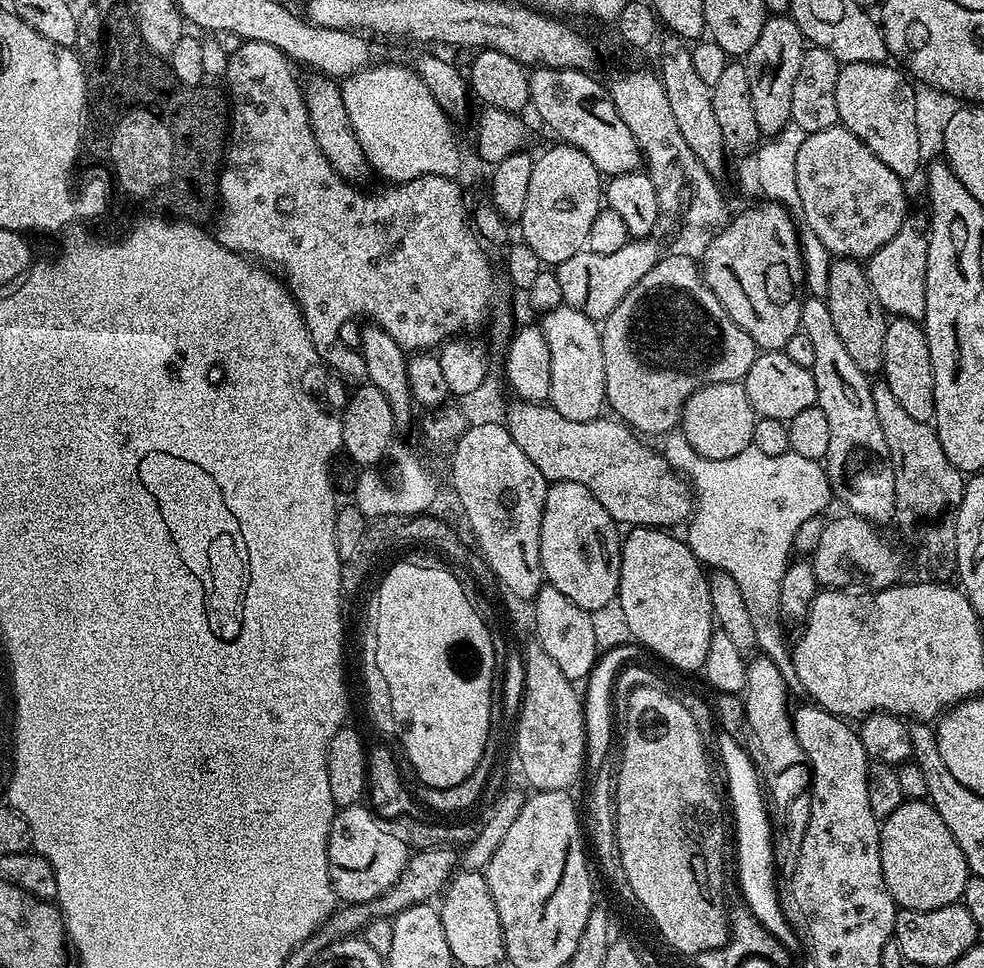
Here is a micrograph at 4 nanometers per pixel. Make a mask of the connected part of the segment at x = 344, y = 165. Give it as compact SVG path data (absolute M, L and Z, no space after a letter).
M312 74L312 77L302 84L304 90L304 105L310 118L310 126L314 130L314 138L318 148L334 166L334 170L343 180L364 182L370 169L370 161L366 155L365 145L360 143L355 126L350 122L350 114L346 110L346 102L341 85L331 76Z

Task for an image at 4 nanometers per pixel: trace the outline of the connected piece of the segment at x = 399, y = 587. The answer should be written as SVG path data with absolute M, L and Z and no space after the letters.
M421 562L416 566L402 566L384 580L383 591L380 592L379 605L379 627L380 627L380 668L384 668L384 676L388 676L388 684L392 684L392 704L396 704L396 711L390 719L396 724L396 732L400 735L400 744L404 747L404 752L408 755L408 760L412 763L412 768L416 771L419 783L423 786L458 786L462 778L470 778L474 766L488 750L487 738L490 730L491 700L493 696L492 679L494 678L495 652L494 642L491 641L490 630L486 622L479 616L478 612L466 598L466 591L463 590L456 577L456 572L444 568L435 568L432 564Z

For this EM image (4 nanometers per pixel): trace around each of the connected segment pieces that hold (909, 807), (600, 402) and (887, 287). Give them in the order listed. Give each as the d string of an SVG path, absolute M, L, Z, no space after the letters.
M905 800L880 825L882 878L897 909L925 912L957 903L966 890L968 863L942 822L942 814L928 800Z
M567 306L552 308L543 313L540 329L546 334L546 346L550 346L550 394L552 408L570 418L570 422L590 422L605 415L606 370L602 358L602 342L597 321L586 318L578 310Z
M905 226L866 261L868 285L874 290L885 313L892 318L923 321L926 314L926 254L928 238L923 231Z

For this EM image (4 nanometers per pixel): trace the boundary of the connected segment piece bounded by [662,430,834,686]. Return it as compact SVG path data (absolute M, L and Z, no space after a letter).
M673 430L663 437L662 455L666 458L668 463L675 472L679 472L685 480L692 485L694 493L694 511L687 521L686 529L688 528L688 536L686 535L686 543L694 555L700 560L700 563L712 570L719 570L730 574L730 578L734 578L734 582L738 582L738 586L742 590L742 598L746 602L746 610L750 610L750 619L754 622L754 634L756 635L757 649L763 655L770 658L776 666L778 672L782 674L782 678L789 684L789 686L796 684L796 671L794 670L794 658L792 657L791 647L786 643L784 645L784 632L780 626L782 625L782 617L780 615L780 583L786 574L790 563L790 553L793 551L792 543L794 536L799 529L801 529L802 522L809 521L810 518L826 513L828 503L833 503L834 497L832 494L832 487L828 485L828 473L824 470L823 463L820 462L792 462L796 464L788 464L790 462L789 454L778 454L777 456L767 456L762 454L762 450L750 447L742 450L742 454L734 454L734 458L726 458L725 460L707 460L702 458L692 449L690 442L686 442L686 434L682 430Z

